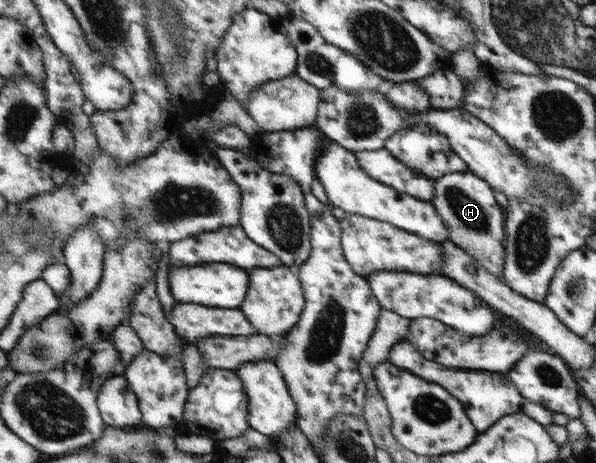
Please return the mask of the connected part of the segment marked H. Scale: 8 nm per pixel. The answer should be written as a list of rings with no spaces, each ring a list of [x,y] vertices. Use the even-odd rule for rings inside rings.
[[[470,168],[435,179],[434,203],[436,211],[448,230],[449,240],[469,253],[480,265],[505,281],[504,261],[504,213],[494,201],[491,184],[474,175]]]

